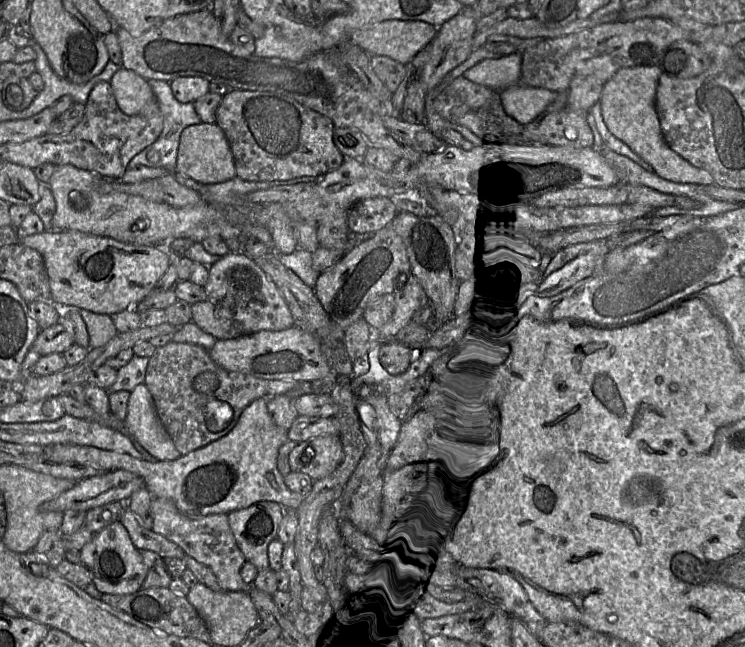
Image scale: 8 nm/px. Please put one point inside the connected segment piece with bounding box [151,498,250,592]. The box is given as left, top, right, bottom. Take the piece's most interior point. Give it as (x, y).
(209, 539)

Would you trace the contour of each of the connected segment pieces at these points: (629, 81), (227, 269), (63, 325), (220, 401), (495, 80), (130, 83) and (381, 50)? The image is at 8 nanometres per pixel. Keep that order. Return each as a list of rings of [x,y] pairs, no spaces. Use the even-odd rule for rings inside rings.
[[[635,66],[618,70],[603,84],[598,102],[604,122],[616,138],[629,146],[661,178],[678,183],[711,184],[714,179],[707,170],[689,163],[673,151],[663,137],[655,109],[656,89],[662,74],[664,72],[658,66]]]
[[[229,252],[211,264],[208,279],[203,286],[205,298],[192,304],[191,322],[217,340],[237,338],[262,330],[280,331],[294,326],[292,314],[277,286],[244,252]]]
[[[61,317],[56,325],[40,330],[30,350],[43,357],[53,353],[62,354],[73,344],[74,326],[70,320]]]
[[[172,341],[164,347],[157,348],[155,354],[149,358],[143,384],[152,396],[158,418],[182,456],[226,436],[251,402],[258,398],[269,398],[268,380],[228,371],[211,359],[208,349],[195,344]]]
[[[515,52],[500,58],[485,59],[464,72],[468,80],[501,91],[501,101],[508,115],[525,125],[539,118],[555,101],[557,94],[545,88],[528,87],[519,84],[522,52]]]
[[[125,68],[115,72],[110,84],[119,109],[126,115],[145,114],[157,101],[149,81]]]
[[[387,20],[363,30],[356,30],[352,33],[349,43],[359,45],[370,56],[385,56],[401,64],[408,64],[414,56],[427,47],[437,35],[438,28],[422,21],[401,21]]]

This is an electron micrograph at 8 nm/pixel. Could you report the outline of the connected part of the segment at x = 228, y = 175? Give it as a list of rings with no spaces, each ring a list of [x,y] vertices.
[[[200,123],[186,127],[180,137],[176,171],[203,184],[228,181],[236,176],[229,142],[217,124]]]

